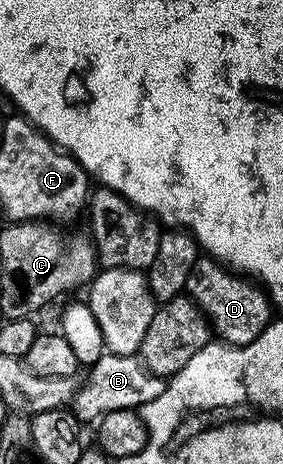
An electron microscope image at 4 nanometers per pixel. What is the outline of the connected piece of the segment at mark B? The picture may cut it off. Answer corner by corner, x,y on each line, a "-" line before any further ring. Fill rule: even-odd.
105,353
102,358
91,364
88,376
77,386
76,396
70,404
70,410
81,421
99,421
106,413
114,409
143,409
164,391
165,376
155,375
136,355
113,355

